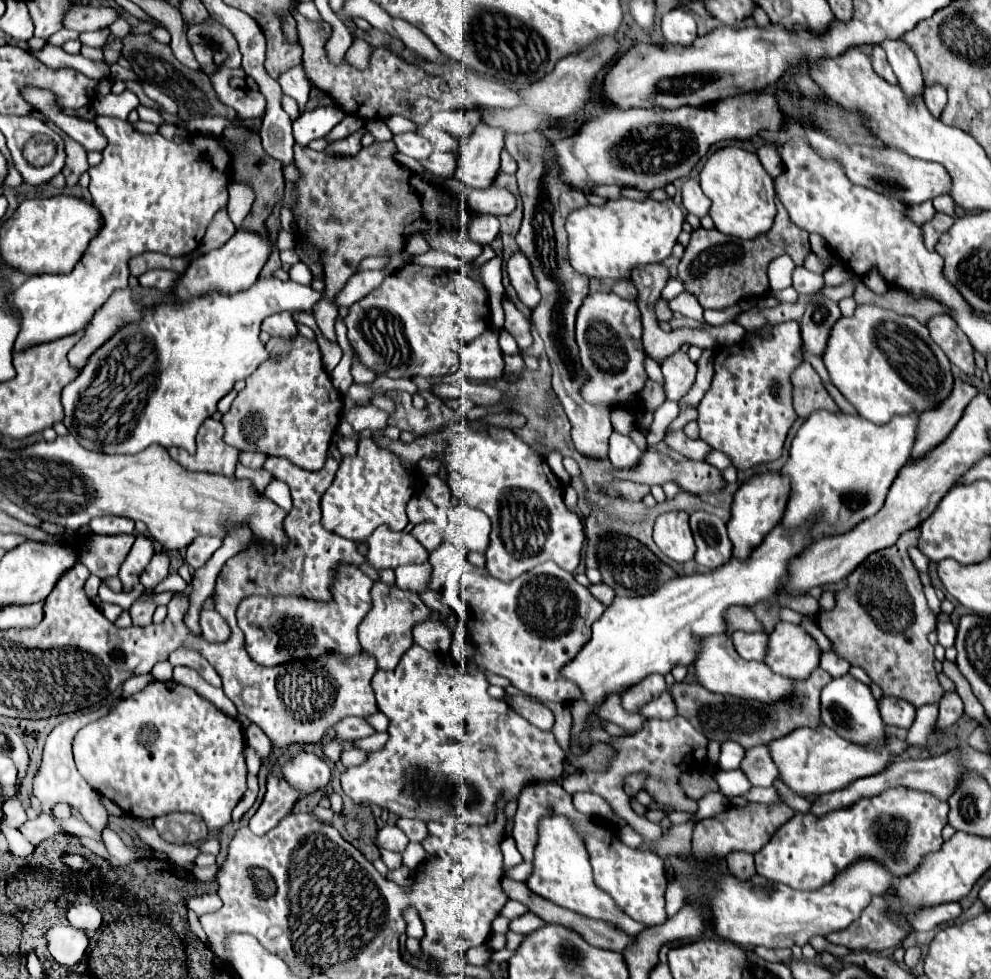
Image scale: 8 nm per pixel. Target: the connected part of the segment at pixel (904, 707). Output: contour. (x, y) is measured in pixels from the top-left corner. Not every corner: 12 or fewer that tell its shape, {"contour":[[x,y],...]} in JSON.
{"contour":[[881,697],[885,725],[909,729],[915,719],[911,703]]}

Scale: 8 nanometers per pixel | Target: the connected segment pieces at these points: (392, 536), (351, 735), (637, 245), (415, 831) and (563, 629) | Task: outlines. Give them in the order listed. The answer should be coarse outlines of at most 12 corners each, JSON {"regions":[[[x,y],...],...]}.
{"regions":[[[377,527],[367,539],[375,569],[425,563],[429,553],[407,531]],[[345,717],[333,725],[337,737],[353,741],[373,735],[361,717]],[[621,197],[565,223],[587,277],[629,279],[671,257],[673,199]],[[399,819],[397,827],[415,843],[429,835],[417,819]],[[553,561],[511,583],[469,563],[475,663],[539,701],[605,605]]]}

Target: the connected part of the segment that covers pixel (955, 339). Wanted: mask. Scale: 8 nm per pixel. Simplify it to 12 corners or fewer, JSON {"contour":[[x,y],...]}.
{"contour":[[947,315],[929,321],[933,341],[973,375],[973,345]]}

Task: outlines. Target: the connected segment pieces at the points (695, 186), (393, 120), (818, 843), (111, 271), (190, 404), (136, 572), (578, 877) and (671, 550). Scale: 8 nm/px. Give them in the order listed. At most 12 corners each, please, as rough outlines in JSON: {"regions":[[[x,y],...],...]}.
{"regions":[[[697,179],[681,187],[685,209],[697,217],[709,213],[709,197]],[[391,115],[387,127],[397,135],[405,131],[417,133],[417,125],[409,119]],[[887,789],[823,817],[795,813],[757,873],[817,889],[859,859],[911,875],[949,805]],[[95,117],[105,227],[71,273],[9,303],[15,349],[67,337],[127,287],[129,259],[187,255],[229,201],[221,139]],[[261,277],[161,303],[61,393],[91,451],[193,455],[269,351],[321,293]],[[137,535],[119,577],[125,591],[139,583],[153,553],[151,537]],[[563,815],[541,819],[533,893],[635,937]],[[685,511],[659,515],[653,541],[665,557],[691,561],[697,549]]]}

